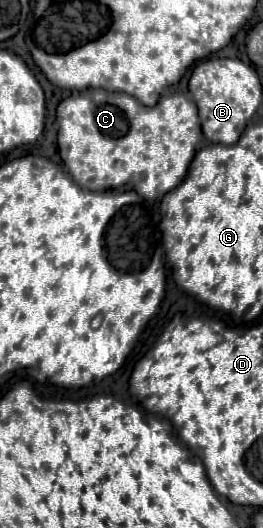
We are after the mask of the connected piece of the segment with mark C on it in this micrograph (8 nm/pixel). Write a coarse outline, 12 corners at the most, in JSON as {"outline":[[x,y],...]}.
{"outline":[[87,89],[57,107],[59,155],[89,191],[151,201],[203,141],[179,92],[155,107]]}

